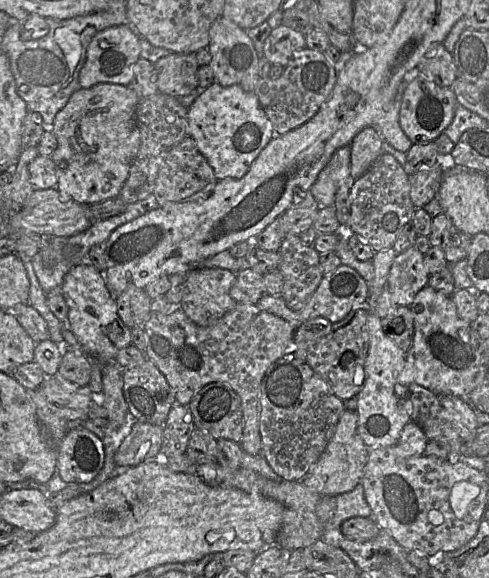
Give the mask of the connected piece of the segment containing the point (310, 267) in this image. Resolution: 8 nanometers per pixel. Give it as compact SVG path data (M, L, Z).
M285 235L278 252L281 255L278 269L284 280L282 297L291 310L300 312L324 276L320 266L320 253L313 246L305 245L298 235Z

